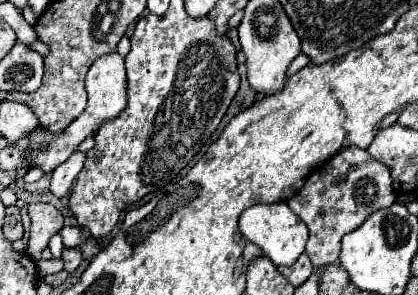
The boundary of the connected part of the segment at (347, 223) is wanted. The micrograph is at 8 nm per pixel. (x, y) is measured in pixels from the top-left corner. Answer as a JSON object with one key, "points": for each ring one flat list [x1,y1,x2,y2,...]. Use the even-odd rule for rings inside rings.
{"points":[[346,147,334,155,328,163,316,169,304,183,304,187,288,201,288,207,306,223,310,237,306,243,306,255,314,269,336,263,340,253,340,237,354,231,364,223,368,215,378,209,390,207,396,201,392,189,392,177,384,163,376,161,368,151]]}

